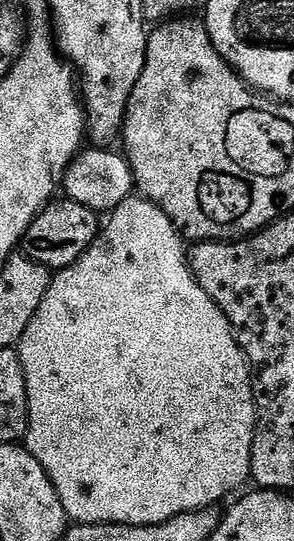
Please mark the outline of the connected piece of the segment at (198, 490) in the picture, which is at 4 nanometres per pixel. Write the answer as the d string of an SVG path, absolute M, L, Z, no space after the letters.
M138 195L127 197L125 203L118 205L110 216L106 218L99 236L95 239L95 243L84 251L81 259L77 259L69 267L58 270L52 276L49 291L45 291L45 299L41 299L41 307L37 307L37 315L33 315L33 319L29 319L29 327L25 327L25 335L19 340L17 352L21 359L21 367L25 371L25 387L27 388L27 436L25 438L25 448L27 452L33 455L33 459L37 459L37 463L41 463L41 467L49 475L49 479L65 507L67 516L72 522L80 525L160 525L182 513L192 513L198 509L210 509L218 506L220 504L218 501L222 497L227 497L234 489L241 488L245 483L248 484L251 475L251 448L253 447L256 423L255 396L251 390L251 366L248 365L247 357L237 343L235 332L231 330L229 319L221 311L221 307L217 307L217 303L213 303L213 299L209 299L209 295L205 295L201 283L197 283L197 279L187 262L187 249L185 248L184 238L179 230L175 228L175 224L169 219L169 215L165 215L165 211L161 211L161 207L156 205L154 201L149 201L147 198Z

